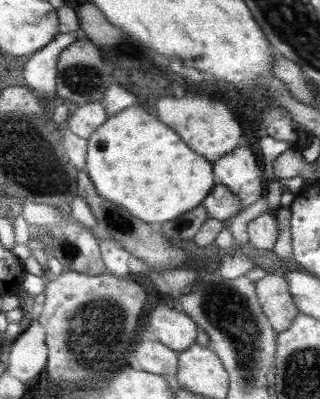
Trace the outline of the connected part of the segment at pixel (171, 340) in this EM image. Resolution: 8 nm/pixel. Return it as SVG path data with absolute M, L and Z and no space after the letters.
M163 300L150 313L148 323L150 335L174 351L186 351L196 341L194 320L172 305L164 305Z

